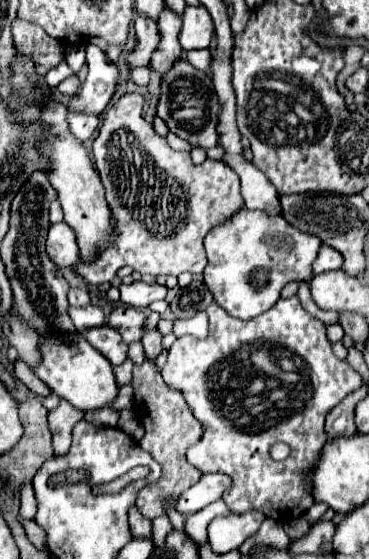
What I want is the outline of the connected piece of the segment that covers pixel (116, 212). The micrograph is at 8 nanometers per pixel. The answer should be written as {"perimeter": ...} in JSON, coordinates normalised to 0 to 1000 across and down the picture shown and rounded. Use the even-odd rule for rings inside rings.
{"perimeter":[[[333,170],[317,177],[295,199],[279,209],[279,220],[268,227],[268,245],[252,252],[252,277],[257,277],[257,295],[274,317],[274,327],[285,335],[285,356],[301,374],[301,392],[312,399],[312,413],[322,413],[322,424],[312,435],[295,442],[301,453],[257,453],[241,467],[214,467],[192,478],[198,488],[220,492],[236,506],[268,510],[285,503],[301,503],[317,485],[339,474],[360,478],[382,492],[409,492],[409,496],[453,496],[453,492],[491,492],[491,488],[518,488],[518,492],[545,492],[556,474],[561,474],[561,456],[550,445],[550,428],[556,420],[621,395],[631,385],[642,385],[659,374],[659,352],[648,345],[648,324],[642,309],[621,302],[604,288],[556,288],[550,295],[528,295],[518,288],[512,270],[469,270],[442,245],[431,245],[409,220],[398,220],[382,209],[388,195],[388,174],[382,170]]]}

